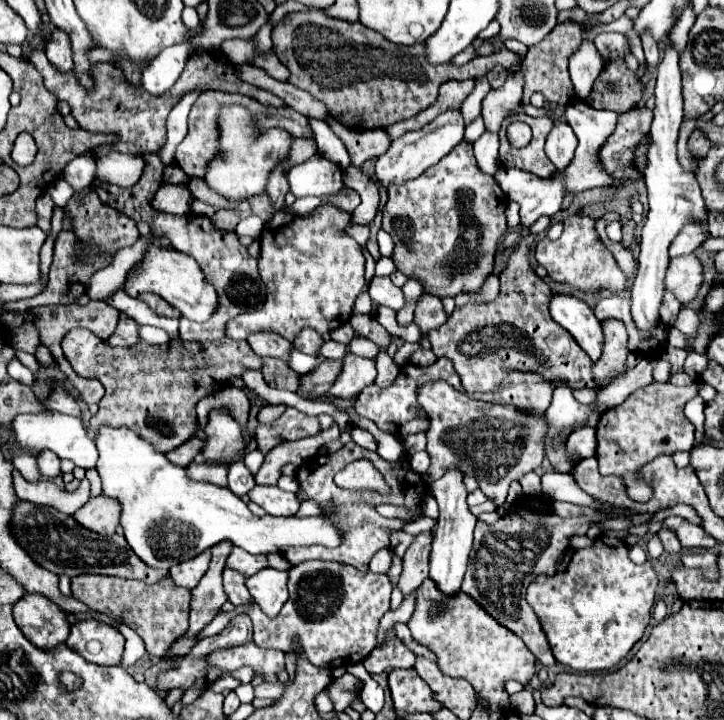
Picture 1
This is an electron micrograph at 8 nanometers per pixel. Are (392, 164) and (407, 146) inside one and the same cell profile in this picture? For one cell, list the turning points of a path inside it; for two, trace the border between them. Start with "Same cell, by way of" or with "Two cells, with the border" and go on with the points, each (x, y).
Same cell, by way of (397, 166)

